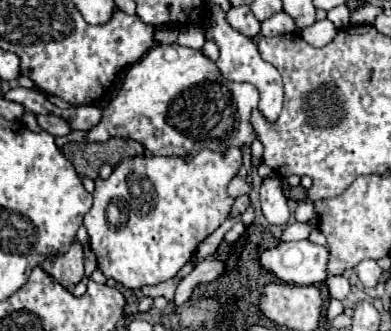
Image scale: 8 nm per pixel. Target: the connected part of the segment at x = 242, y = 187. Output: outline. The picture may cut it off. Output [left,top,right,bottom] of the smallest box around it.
[228,177,250,199]

